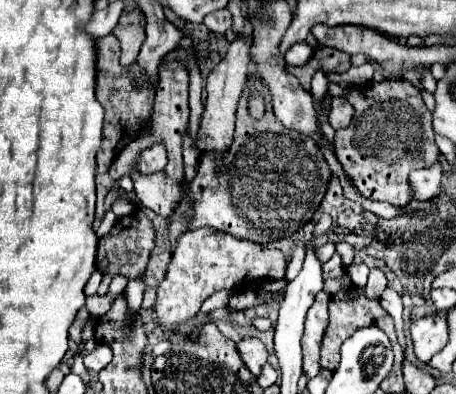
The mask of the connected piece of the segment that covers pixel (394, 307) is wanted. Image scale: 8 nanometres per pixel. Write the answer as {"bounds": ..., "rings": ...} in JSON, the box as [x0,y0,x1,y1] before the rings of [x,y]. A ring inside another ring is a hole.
{"bounds":[380,287,406,351],"rings":[[[387,287],[381,295],[380,302],[383,308],[389,312],[389,315],[393,317],[399,344],[405,351],[406,343],[404,335],[404,321],[402,318],[404,306],[401,296],[392,288]]]}

